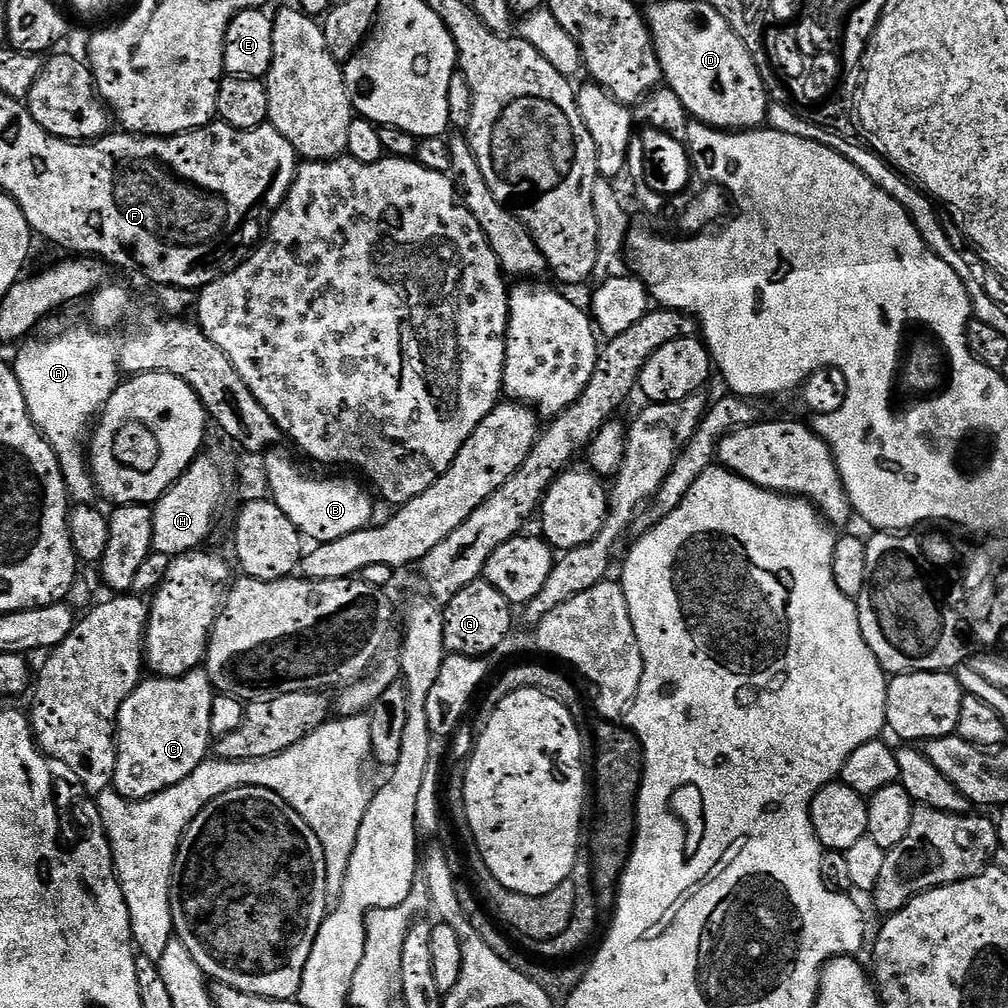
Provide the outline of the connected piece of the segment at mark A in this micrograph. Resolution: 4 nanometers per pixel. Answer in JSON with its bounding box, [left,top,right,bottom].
[14,324,122,504]

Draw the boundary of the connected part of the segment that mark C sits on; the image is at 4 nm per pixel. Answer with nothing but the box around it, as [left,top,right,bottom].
[112,671,217,800]

